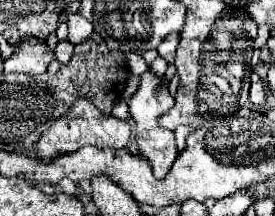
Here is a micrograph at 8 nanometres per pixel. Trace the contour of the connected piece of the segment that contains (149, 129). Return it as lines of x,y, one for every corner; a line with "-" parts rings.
147,70
141,76
141,86
137,90
137,94
129,100
129,114
135,120
137,128
135,128
135,140
139,146
139,154
145,156
145,160
149,160
155,178
165,178
167,172
171,170
175,158
177,158
177,148
175,148
175,136
171,130
165,130
159,126
159,118
173,108
173,96
169,94
167,86
159,86
159,76
155,76
151,70

